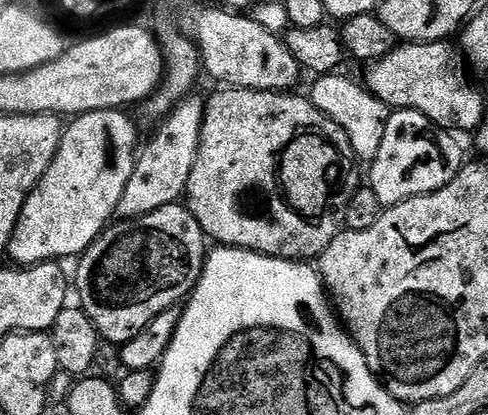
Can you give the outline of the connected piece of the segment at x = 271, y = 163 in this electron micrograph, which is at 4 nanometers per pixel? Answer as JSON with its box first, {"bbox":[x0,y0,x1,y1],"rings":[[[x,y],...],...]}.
{"bbox":[185,90,348,259],"rings":[[[219,90],[222,90],[219,94],[206,98],[198,155],[192,176],[188,176],[185,205],[211,243],[255,250],[270,258],[317,259],[340,233],[339,223],[343,221],[346,203],[330,201],[326,218],[318,222],[320,226],[306,222],[306,212],[298,210],[290,200],[284,182],[284,162],[280,162],[274,152],[290,138],[294,128],[310,122],[324,122],[328,134],[344,148],[344,144],[348,144],[344,128],[324,116],[324,112],[310,103],[309,97],[297,98],[294,92]]]}

